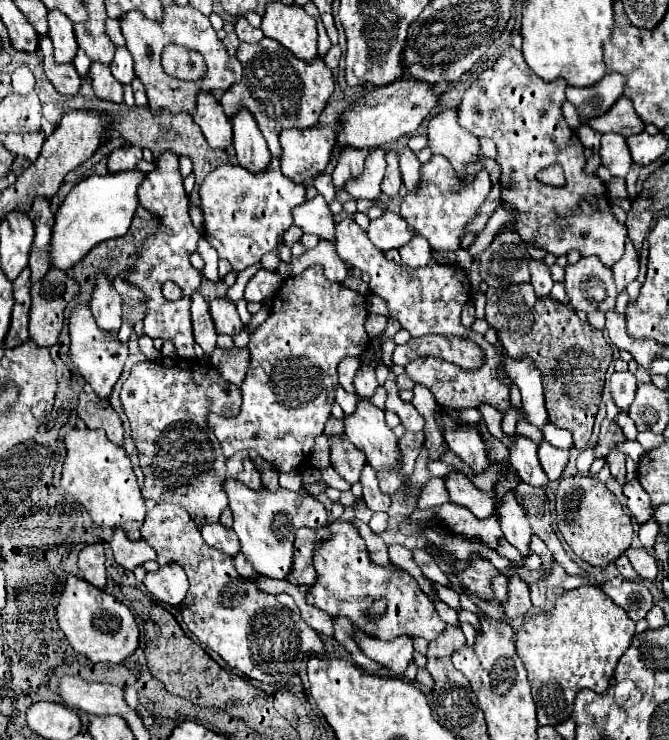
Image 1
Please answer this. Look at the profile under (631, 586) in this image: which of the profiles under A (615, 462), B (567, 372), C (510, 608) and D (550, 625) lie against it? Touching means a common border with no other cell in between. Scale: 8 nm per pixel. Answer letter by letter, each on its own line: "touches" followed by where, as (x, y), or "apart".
A: apart
B: apart
C: apart
D: touches (618, 605)

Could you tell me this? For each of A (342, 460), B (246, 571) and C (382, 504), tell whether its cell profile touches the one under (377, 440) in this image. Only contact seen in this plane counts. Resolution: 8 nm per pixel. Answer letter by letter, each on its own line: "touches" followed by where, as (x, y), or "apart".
A: touches (356, 447)
B: apart
C: touches (371, 466)

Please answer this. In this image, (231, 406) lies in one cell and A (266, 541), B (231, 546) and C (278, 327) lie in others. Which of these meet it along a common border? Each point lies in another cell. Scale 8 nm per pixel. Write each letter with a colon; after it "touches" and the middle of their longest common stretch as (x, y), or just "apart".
A: touches (242, 483)
B: touches (209, 523)
C: touches (223, 415)

